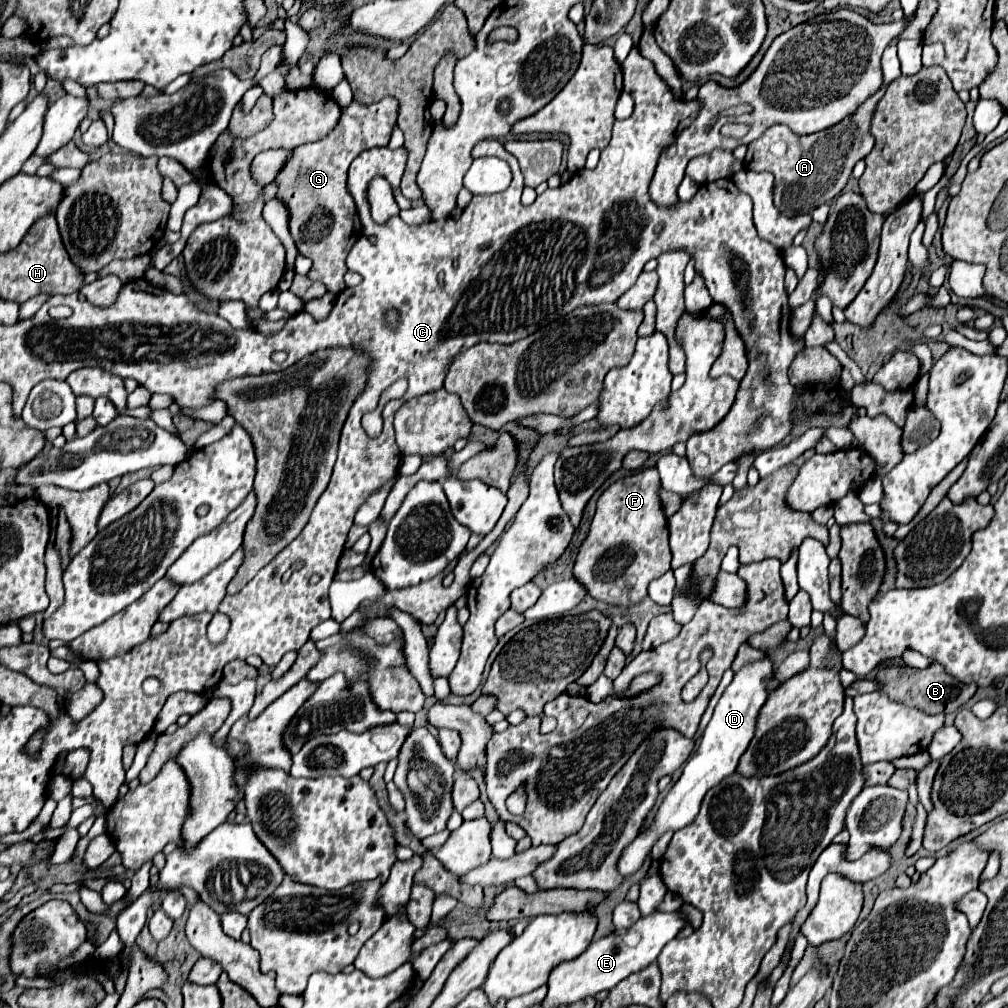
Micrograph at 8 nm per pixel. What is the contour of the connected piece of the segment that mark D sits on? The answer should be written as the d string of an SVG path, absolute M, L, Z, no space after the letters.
M766 656L762 660L742 666L734 674L734 680L730 682L730 686L724 690L722 698L718 700L714 714L694 750L694 754L688 758L680 780L670 788L668 796L664 798L654 824L648 830L642 830L638 834L638 838L622 852L622 858L618 862L618 872L626 872L626 874L636 872L642 866L642 862L644 862L646 854L650 852L650 848L654 846L654 842L666 830L680 830L680 828L688 826L696 818L696 814L700 810L700 802L706 796L706 792L710 788L714 788L720 780L724 780L724 776L728 776L736 770L740 756L746 752L750 740L754 738L758 712L764 706L764 700L768 700L766 682L768 682L768 678L772 678L772 672L774 672L774 662Z

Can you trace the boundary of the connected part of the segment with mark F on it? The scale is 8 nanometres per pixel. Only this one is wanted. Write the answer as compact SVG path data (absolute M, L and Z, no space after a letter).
M656 468L638 470L602 492L590 532L578 550L574 578L600 602L630 606L646 596L648 584L670 570L668 522L658 498Z

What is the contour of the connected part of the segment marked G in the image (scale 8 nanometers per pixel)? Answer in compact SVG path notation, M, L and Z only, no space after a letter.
M392 96L374 104L352 100L342 108L340 122L334 126L334 130L322 140L298 146L294 156L276 178L280 186L278 198L284 200L290 210L290 234L296 248L314 264L308 278L320 280L332 294L340 294L346 288L346 256L354 242L362 236L358 210L352 194L346 188L348 168L364 150L388 145L397 118L398 100Z

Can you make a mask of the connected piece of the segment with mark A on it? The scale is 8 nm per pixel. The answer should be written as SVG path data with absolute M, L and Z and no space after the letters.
M884 84L856 114L844 118L844 122L838 122L836 126L810 134L810 136L798 136L788 126L772 126L768 128L758 140L748 144L746 152L746 168L754 172L772 172L774 174L774 194L788 194L790 204L794 204L794 198L804 198L804 202L798 202L798 206L804 206L804 214L810 214L820 204L826 204L834 200L846 186L852 168L858 160L862 160L874 146L874 138L870 134L870 122L872 114L884 96L888 84Z

